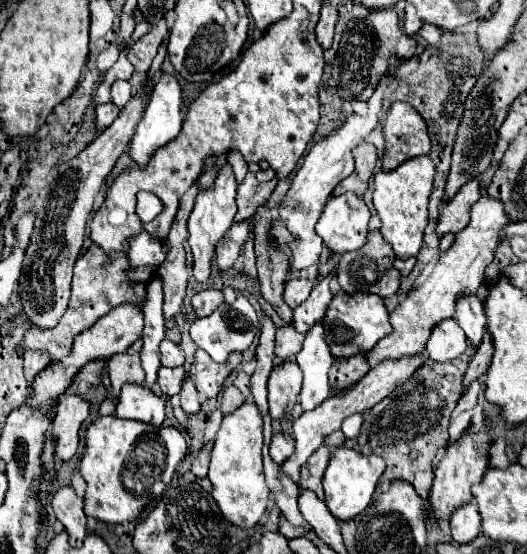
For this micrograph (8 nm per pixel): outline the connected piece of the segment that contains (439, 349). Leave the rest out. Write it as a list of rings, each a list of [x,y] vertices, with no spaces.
[[[445,319],[435,325],[427,341],[427,353],[433,361],[457,359],[467,347],[467,337],[455,319]]]

